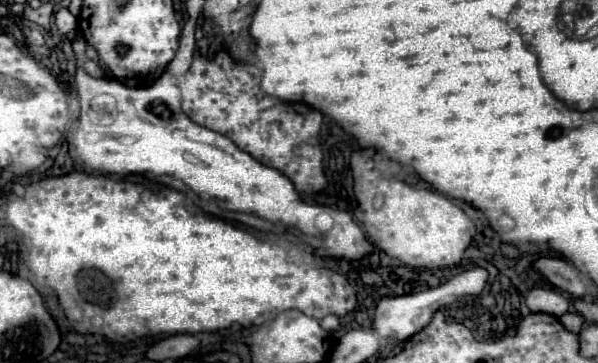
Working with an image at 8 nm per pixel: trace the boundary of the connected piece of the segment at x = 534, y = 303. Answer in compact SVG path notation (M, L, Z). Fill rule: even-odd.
M541 287L531 289L525 301L533 313L549 313L561 317L569 309L569 299L559 289L541 289Z

